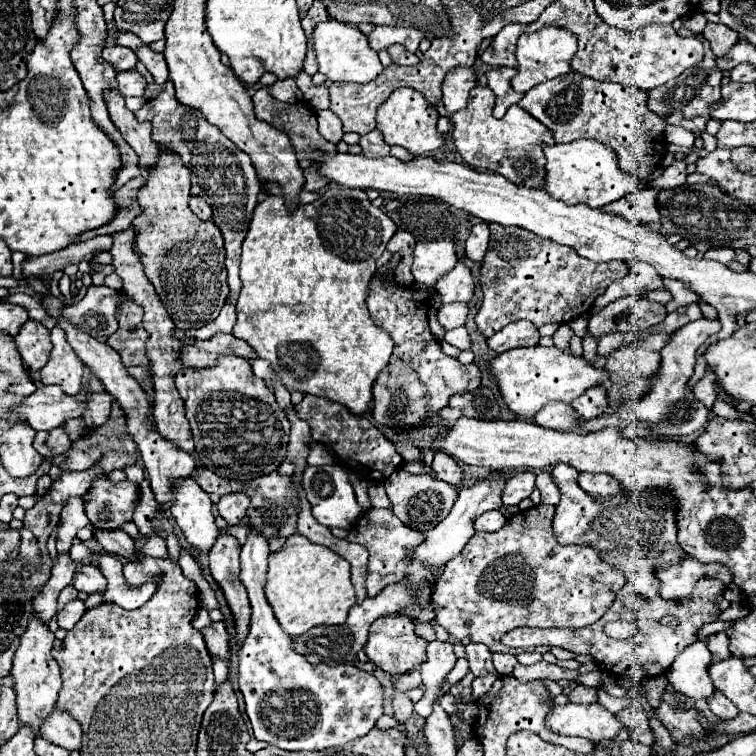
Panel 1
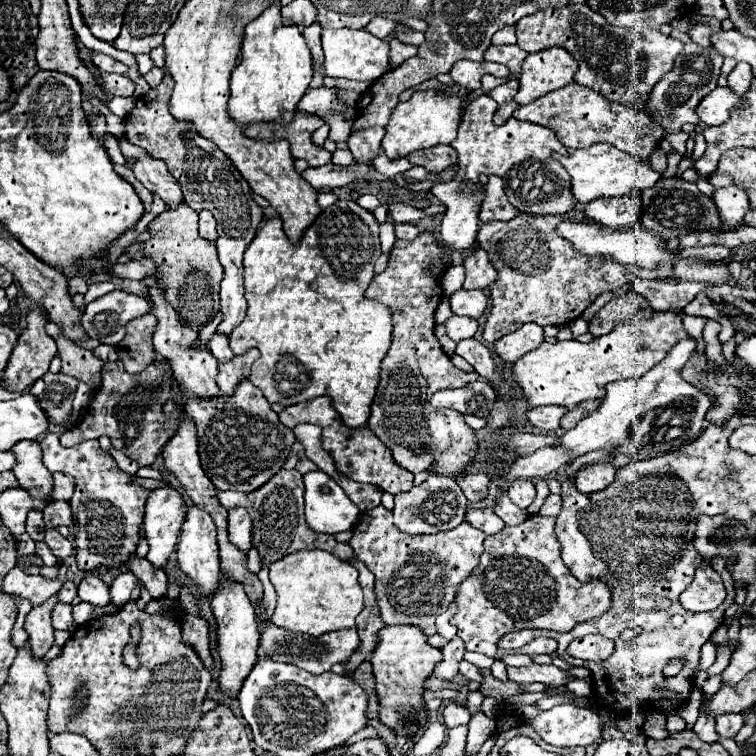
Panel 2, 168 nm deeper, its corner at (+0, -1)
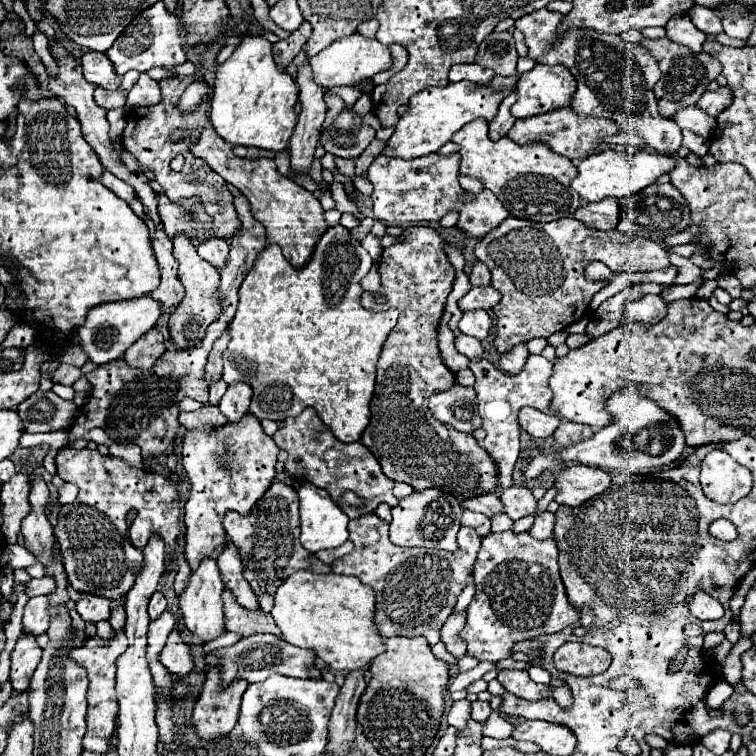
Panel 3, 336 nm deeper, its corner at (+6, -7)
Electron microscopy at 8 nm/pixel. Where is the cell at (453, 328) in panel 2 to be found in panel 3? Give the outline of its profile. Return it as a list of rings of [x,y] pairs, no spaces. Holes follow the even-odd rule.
[[[458,335],[458,337],[454,339],[454,345],[456,345],[456,349],[458,349],[462,355],[466,355],[468,359],[480,357],[480,355],[484,353],[484,349],[482,349],[482,345],[480,345],[480,339],[470,337],[470,335]]]

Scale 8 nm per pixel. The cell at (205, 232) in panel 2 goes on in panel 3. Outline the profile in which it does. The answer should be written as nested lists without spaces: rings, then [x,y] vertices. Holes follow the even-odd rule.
[[[210,237],[206,241],[200,241],[196,245],[196,251],[198,255],[212,263],[216,269],[222,269],[222,265],[226,265],[226,259],[228,259],[228,249],[230,245],[224,241],[224,239],[216,239],[216,237]]]

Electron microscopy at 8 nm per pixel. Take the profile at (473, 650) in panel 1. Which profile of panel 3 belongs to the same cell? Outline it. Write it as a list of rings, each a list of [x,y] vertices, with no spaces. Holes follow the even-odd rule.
[[[474,701],[472,703],[472,719],[486,721],[490,715],[490,705],[486,701]]]

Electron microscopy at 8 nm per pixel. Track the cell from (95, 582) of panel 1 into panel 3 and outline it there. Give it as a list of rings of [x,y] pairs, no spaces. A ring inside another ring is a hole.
[[[82,593],[78,603],[76,603],[78,613],[82,615],[84,621],[92,621],[98,623],[102,619],[110,617],[110,601],[106,597],[98,597],[98,595],[90,595],[90,593]]]

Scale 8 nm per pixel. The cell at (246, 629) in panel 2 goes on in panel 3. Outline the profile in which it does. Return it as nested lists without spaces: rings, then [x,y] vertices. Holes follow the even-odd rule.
[[[216,665],[208,671],[208,679],[192,715],[192,725],[202,739],[214,739],[232,731],[238,721],[242,693],[248,687],[248,681],[244,679],[234,679],[230,685],[222,685],[220,669]]]

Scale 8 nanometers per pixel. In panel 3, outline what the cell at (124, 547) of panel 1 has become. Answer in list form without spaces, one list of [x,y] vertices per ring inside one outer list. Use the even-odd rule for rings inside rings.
[[[156,591],[152,597],[150,597],[150,605],[148,605],[148,615],[150,615],[150,619],[156,619],[156,617],[160,617],[160,613],[166,609],[166,597],[160,593],[160,591]]]

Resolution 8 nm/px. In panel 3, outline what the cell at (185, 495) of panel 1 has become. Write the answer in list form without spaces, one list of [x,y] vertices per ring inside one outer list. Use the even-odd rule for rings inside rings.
[[[204,557],[198,565],[196,571],[190,573],[184,591],[178,595],[180,601],[180,609],[184,615],[184,625],[198,635],[200,643],[206,643],[210,639],[216,639],[222,631],[224,631],[224,613],[222,613],[222,579],[218,573],[218,565],[212,557]]]

